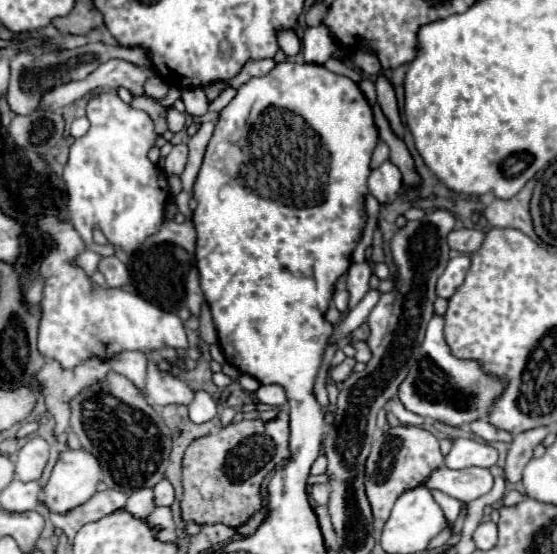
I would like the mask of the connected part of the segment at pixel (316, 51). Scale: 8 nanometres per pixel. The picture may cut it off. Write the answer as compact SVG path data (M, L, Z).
M324 25L308 27L302 39L302 47L304 47L302 53L306 63L318 63L318 65L326 63L332 57L332 53L338 49L336 41L330 37Z

